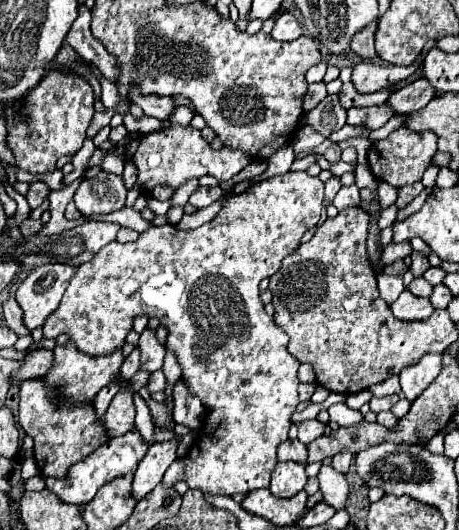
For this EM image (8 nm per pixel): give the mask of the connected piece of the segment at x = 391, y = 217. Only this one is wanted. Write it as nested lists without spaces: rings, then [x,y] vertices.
[[[396,204],[391,205],[385,210],[382,210],[378,221],[379,228],[382,230],[384,228],[392,226],[396,219],[397,212],[398,208]]]

